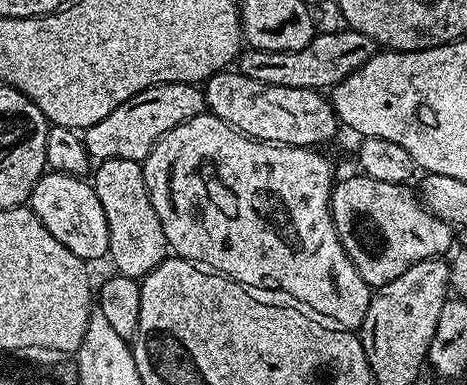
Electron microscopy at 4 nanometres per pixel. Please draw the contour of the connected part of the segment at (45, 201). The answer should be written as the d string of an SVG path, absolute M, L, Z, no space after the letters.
M48 170L33 186L29 207L61 246L77 254L79 260L92 262L107 256L107 219L94 187L85 181L83 176Z

